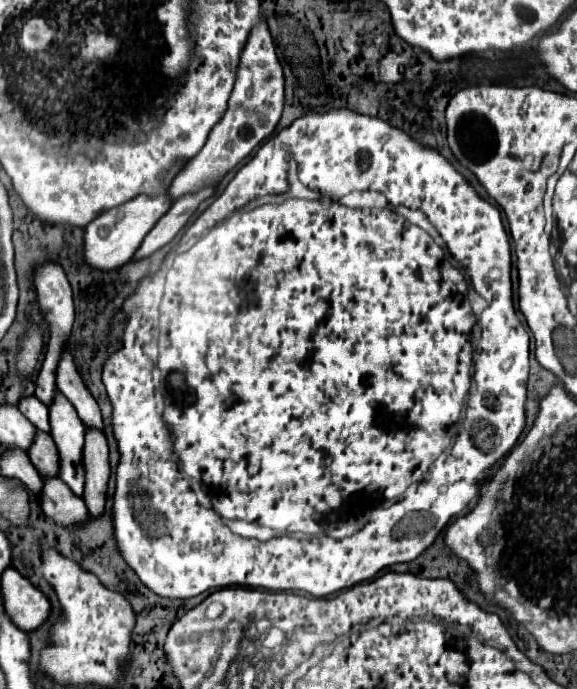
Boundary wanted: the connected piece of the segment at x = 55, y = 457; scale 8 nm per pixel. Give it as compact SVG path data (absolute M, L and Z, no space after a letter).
M37 432L37 440L33 442L33 448L29 448L29 458L37 472L45 478L57 478L59 474L59 452L53 442L53 438L45 432Z

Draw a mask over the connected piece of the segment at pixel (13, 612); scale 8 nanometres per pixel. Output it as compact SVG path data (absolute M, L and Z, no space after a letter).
M7 568L3 572L1 594L9 616L13 616L13 622L25 632L33 632L47 622L51 614L49 598L15 568Z

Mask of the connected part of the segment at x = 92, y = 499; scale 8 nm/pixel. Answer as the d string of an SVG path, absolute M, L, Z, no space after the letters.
M87 430L83 464L85 464L85 496L83 496L83 500L85 500L91 516L99 518L105 512L105 502L107 502L105 492L107 492L109 476L111 476L109 446L101 432Z

